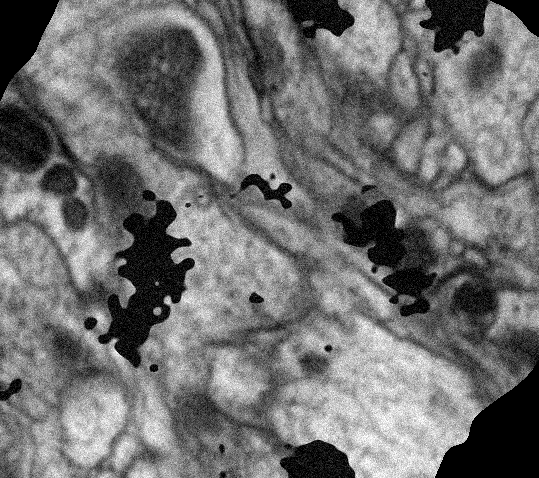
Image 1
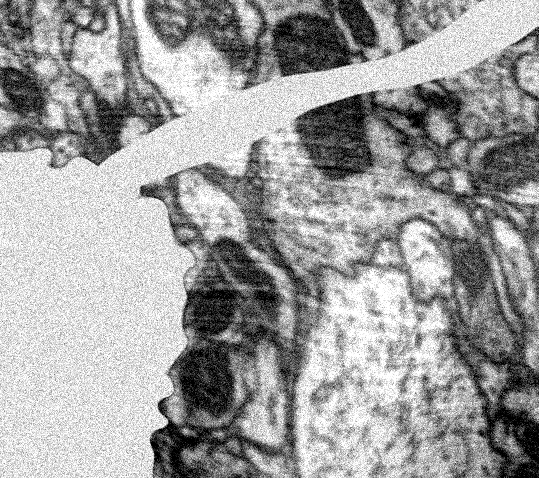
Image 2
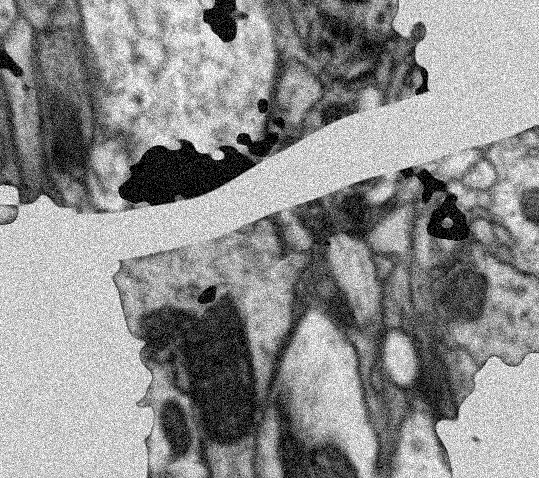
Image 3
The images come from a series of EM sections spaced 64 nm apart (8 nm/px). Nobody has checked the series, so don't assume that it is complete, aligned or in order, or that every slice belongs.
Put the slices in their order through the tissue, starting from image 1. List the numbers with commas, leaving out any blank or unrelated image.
1, 2, 3

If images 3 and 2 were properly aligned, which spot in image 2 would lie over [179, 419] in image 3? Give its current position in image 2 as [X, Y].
[357, 31]

